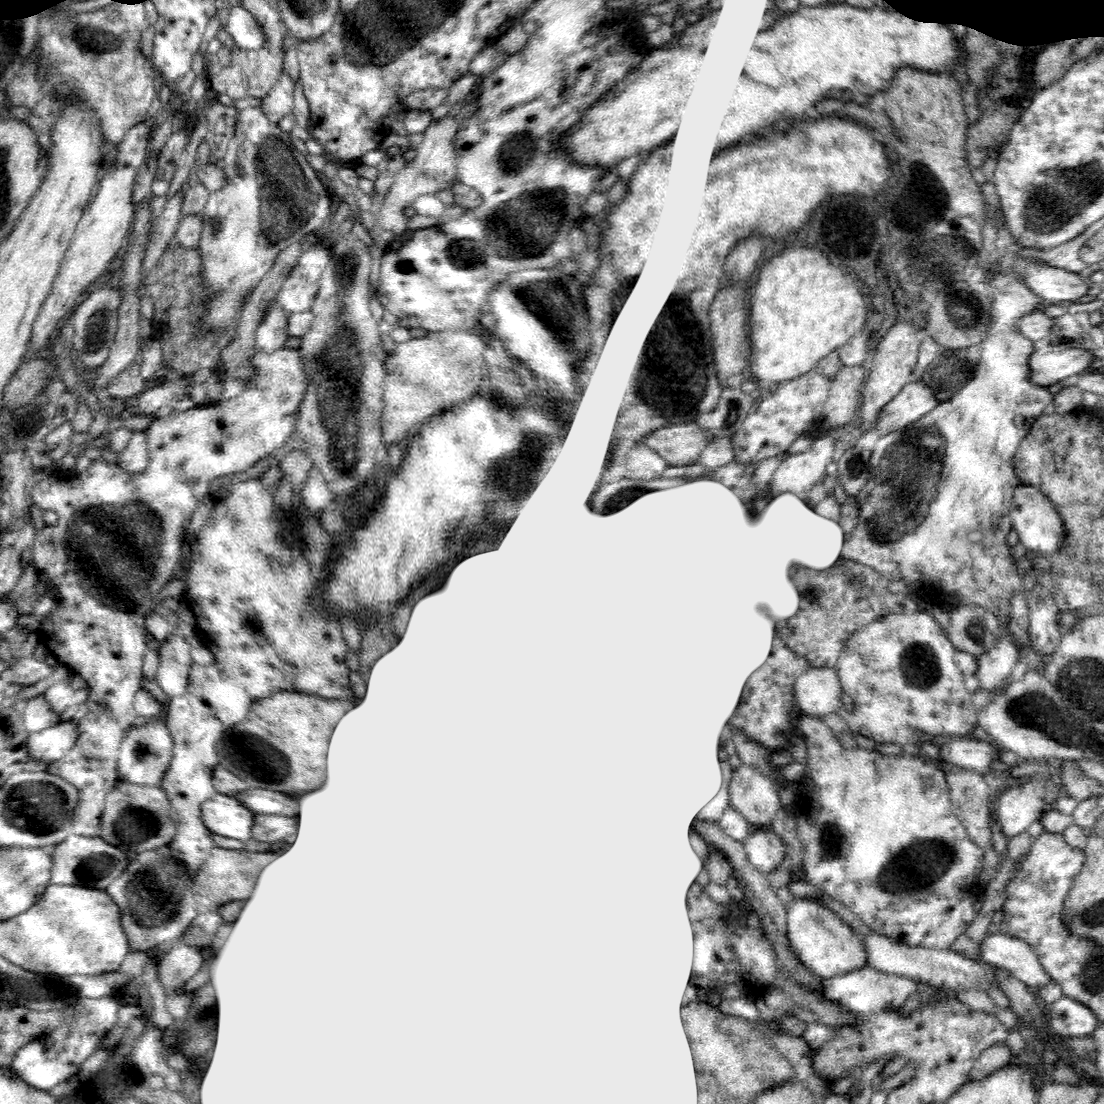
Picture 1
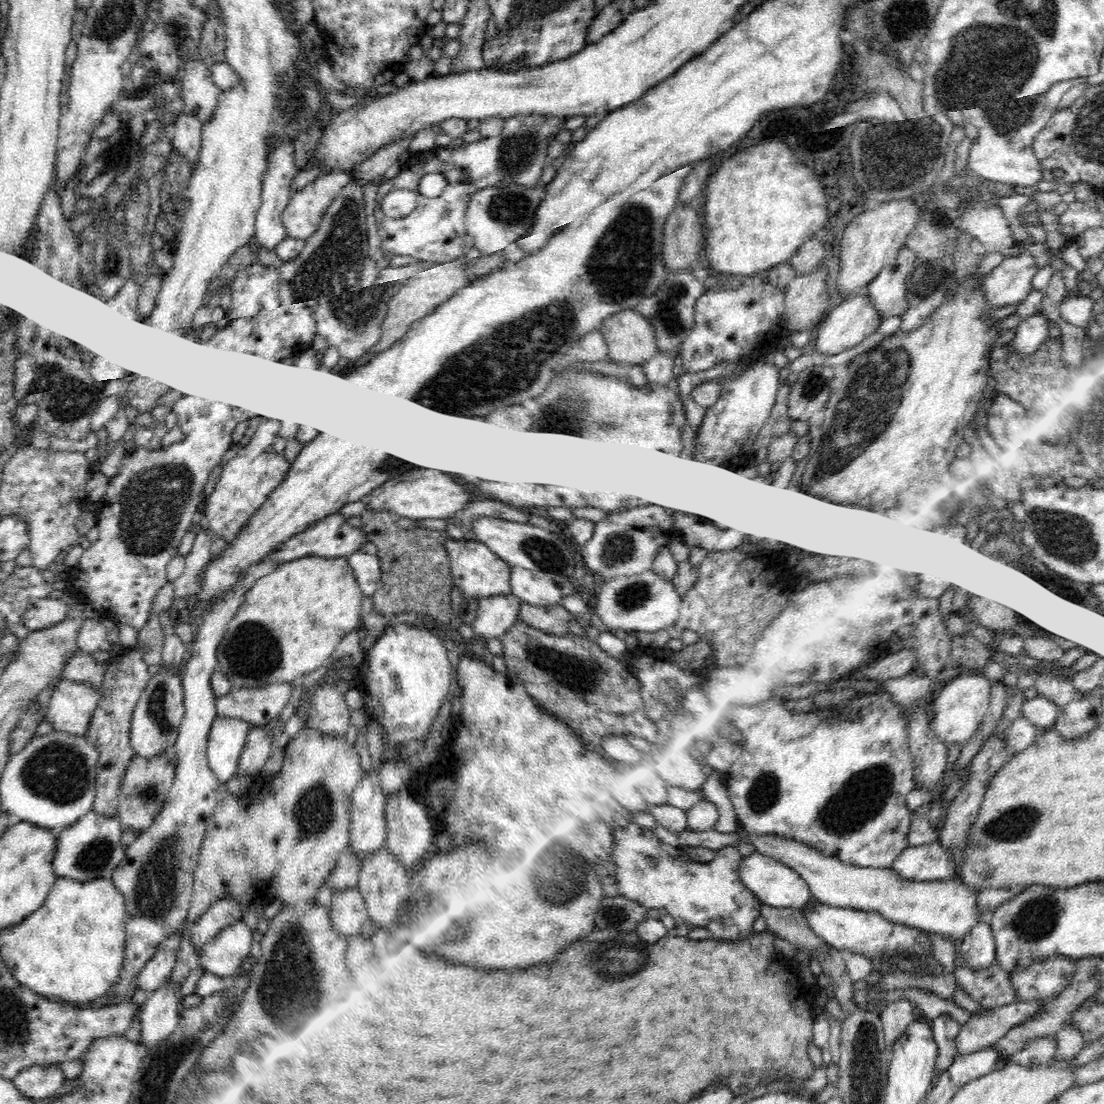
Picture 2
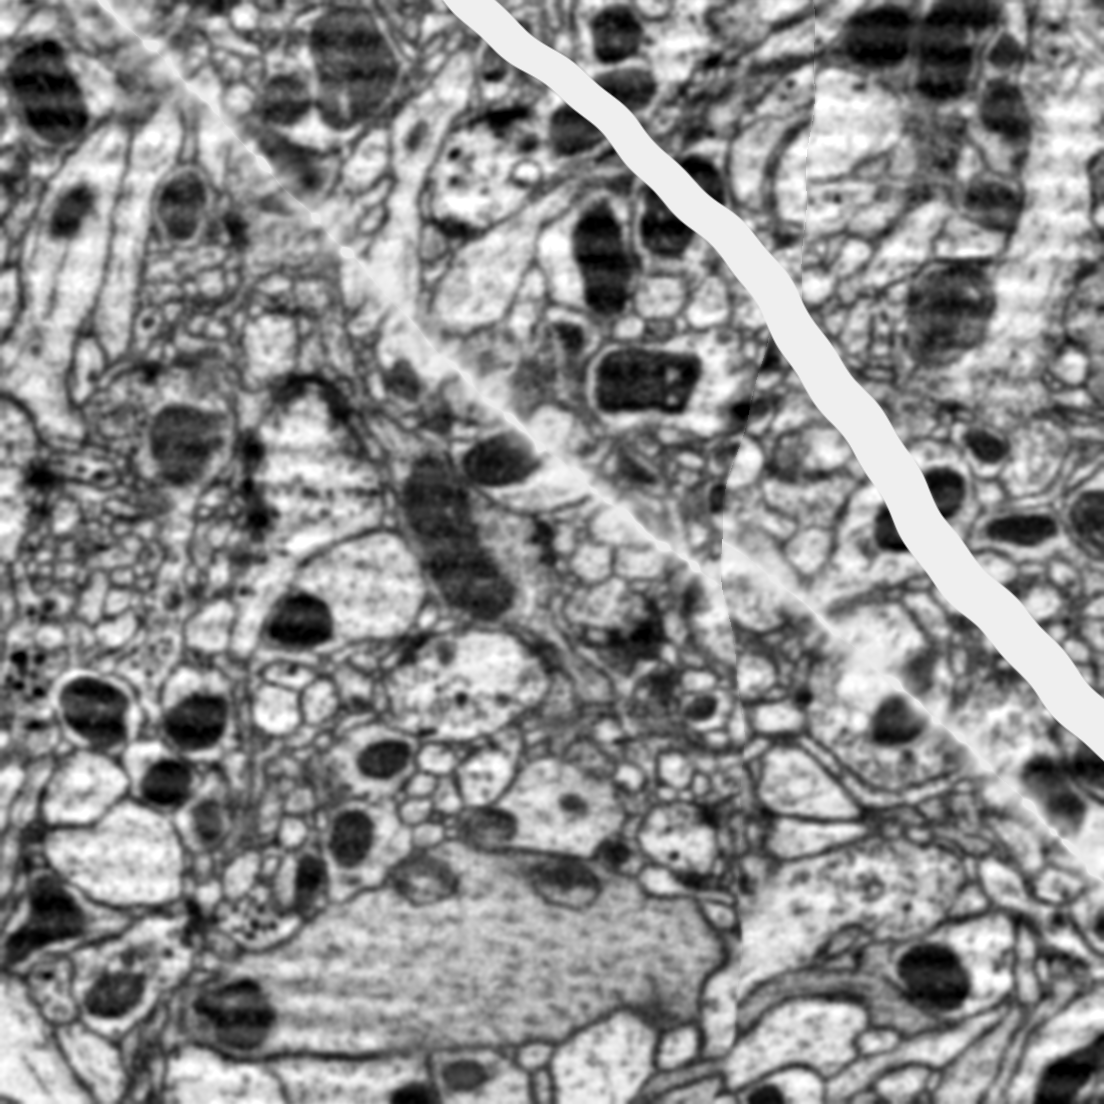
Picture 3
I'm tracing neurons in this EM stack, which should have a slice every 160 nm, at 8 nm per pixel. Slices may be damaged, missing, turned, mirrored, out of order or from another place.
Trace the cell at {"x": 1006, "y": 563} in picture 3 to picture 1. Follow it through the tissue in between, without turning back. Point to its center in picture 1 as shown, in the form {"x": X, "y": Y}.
{"x": 979, "y": 756}

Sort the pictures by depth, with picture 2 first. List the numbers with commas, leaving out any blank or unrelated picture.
2, 1, 3

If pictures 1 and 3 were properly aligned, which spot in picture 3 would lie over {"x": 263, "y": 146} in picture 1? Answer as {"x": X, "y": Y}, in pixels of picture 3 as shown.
{"x": 329, "y": 21}

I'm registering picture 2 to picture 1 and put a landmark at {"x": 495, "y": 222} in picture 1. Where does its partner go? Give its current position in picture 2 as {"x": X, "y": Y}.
{"x": 497, "y": 144}

